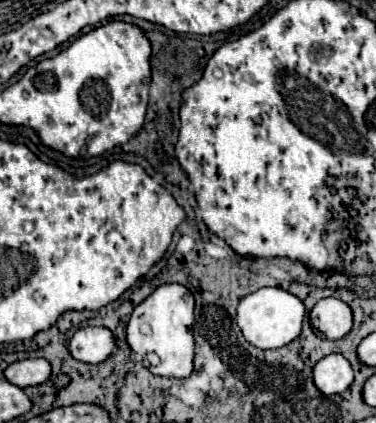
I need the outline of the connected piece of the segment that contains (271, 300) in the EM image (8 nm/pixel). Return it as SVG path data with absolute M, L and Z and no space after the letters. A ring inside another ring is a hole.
M260 288L246 298L240 300L238 304L238 326L244 334L244 338L256 346L256 348L282 348L296 340L302 330L306 308L302 300L284 288Z

